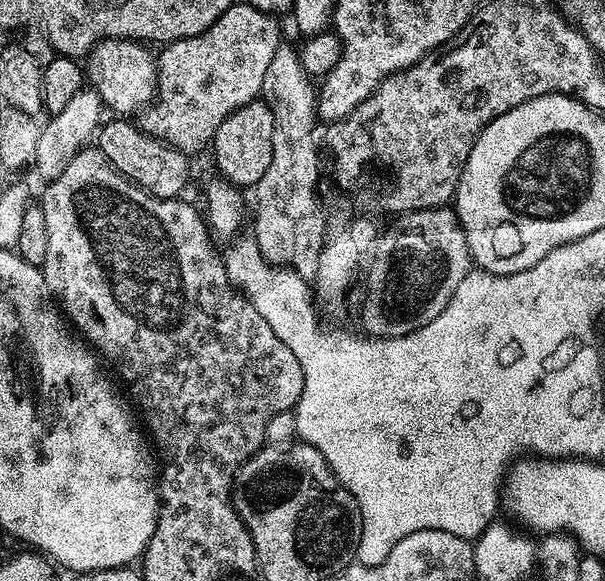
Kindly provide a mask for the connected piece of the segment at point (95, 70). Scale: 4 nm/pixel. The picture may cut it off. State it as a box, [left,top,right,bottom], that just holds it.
[85,38,158,116]

